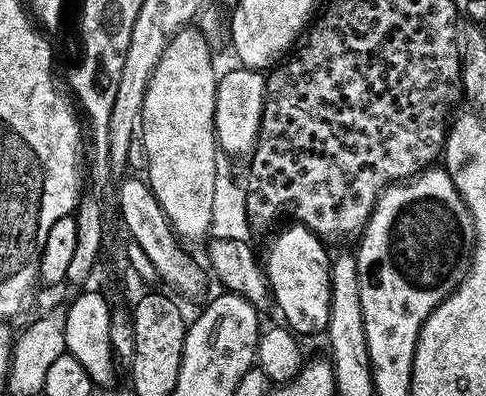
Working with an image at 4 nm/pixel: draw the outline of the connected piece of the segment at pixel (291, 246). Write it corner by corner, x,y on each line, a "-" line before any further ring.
286,225
270,243
264,255
264,270
270,281
270,293
275,308
282,310
285,326
299,336
313,331
325,332
330,312
330,264
327,244
314,232
301,225

